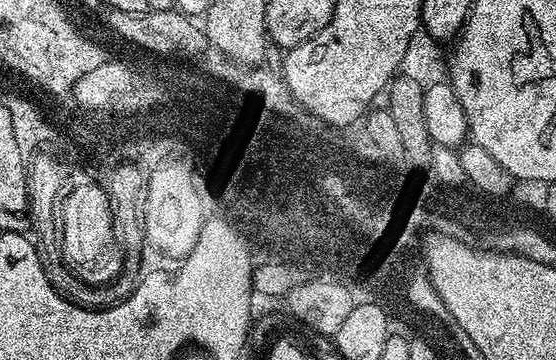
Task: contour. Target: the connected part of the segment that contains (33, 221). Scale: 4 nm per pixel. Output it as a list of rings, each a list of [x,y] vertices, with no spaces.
[[[55,157],[40,158],[36,162],[36,166],[28,171],[28,216],[30,217],[31,231],[35,236],[34,243],[42,262],[42,270],[50,282],[50,286],[54,286],[54,290],[63,300],[68,300],[80,308],[93,310],[103,308],[109,303],[107,292],[109,289],[80,280],[64,263],[61,252],[61,229],[58,227],[58,201],[62,196],[60,187],[64,184],[66,172],[56,169],[54,159]]]

